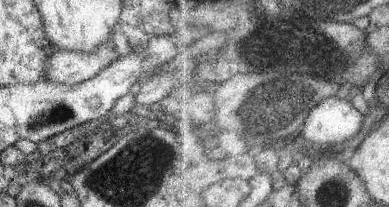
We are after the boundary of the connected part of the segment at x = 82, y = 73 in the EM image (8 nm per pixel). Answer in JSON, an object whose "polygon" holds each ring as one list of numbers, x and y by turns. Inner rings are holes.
{"polygon":[[111,41,101,43,91,52,56,50,47,59,47,79,57,84,76,85,96,77,118,57]]}

